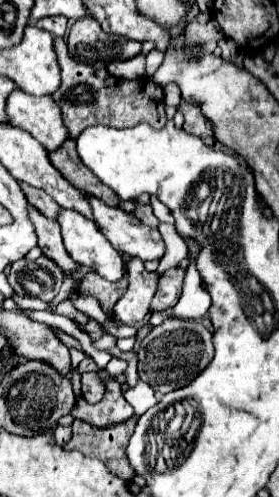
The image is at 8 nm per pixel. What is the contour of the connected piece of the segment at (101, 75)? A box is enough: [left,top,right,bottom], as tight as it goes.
[51,37,165,137]

